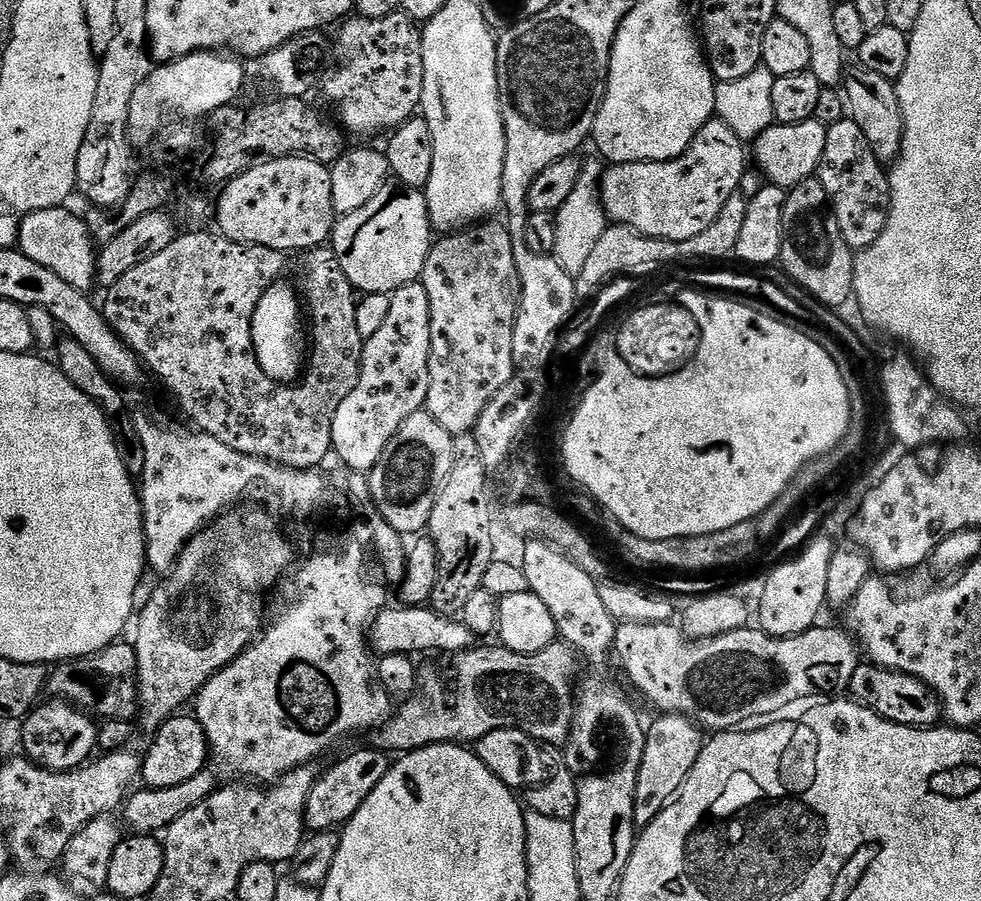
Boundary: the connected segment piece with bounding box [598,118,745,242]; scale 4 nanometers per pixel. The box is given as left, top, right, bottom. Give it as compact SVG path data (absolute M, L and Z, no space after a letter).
M718 118L708 121L702 130L690 142L690 146L678 158L666 162L634 162L633 164L614 164L605 167L604 177L598 180L600 206L605 216L613 224L625 224L635 232L650 238L662 238L670 242L686 242L686 238L695 238L702 234L718 214L722 214L722 206L731 196L737 195L740 179L744 176L745 145Z

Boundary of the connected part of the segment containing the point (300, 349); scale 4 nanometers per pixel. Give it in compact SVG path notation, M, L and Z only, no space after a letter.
M285 282L271 284L262 294L252 319L252 337L258 366L279 384L296 384L306 368L306 324L302 319L302 300Z

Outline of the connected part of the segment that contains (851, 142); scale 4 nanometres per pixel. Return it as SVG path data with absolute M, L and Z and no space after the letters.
M845 118L827 125L826 150L822 150L820 164L816 168L815 179L822 182L826 190L828 204L832 208L832 217L836 219L842 242L859 254L865 248L878 242L878 234L886 230L886 218L890 210L889 173L883 168L881 157L870 150L866 134L851 118Z

